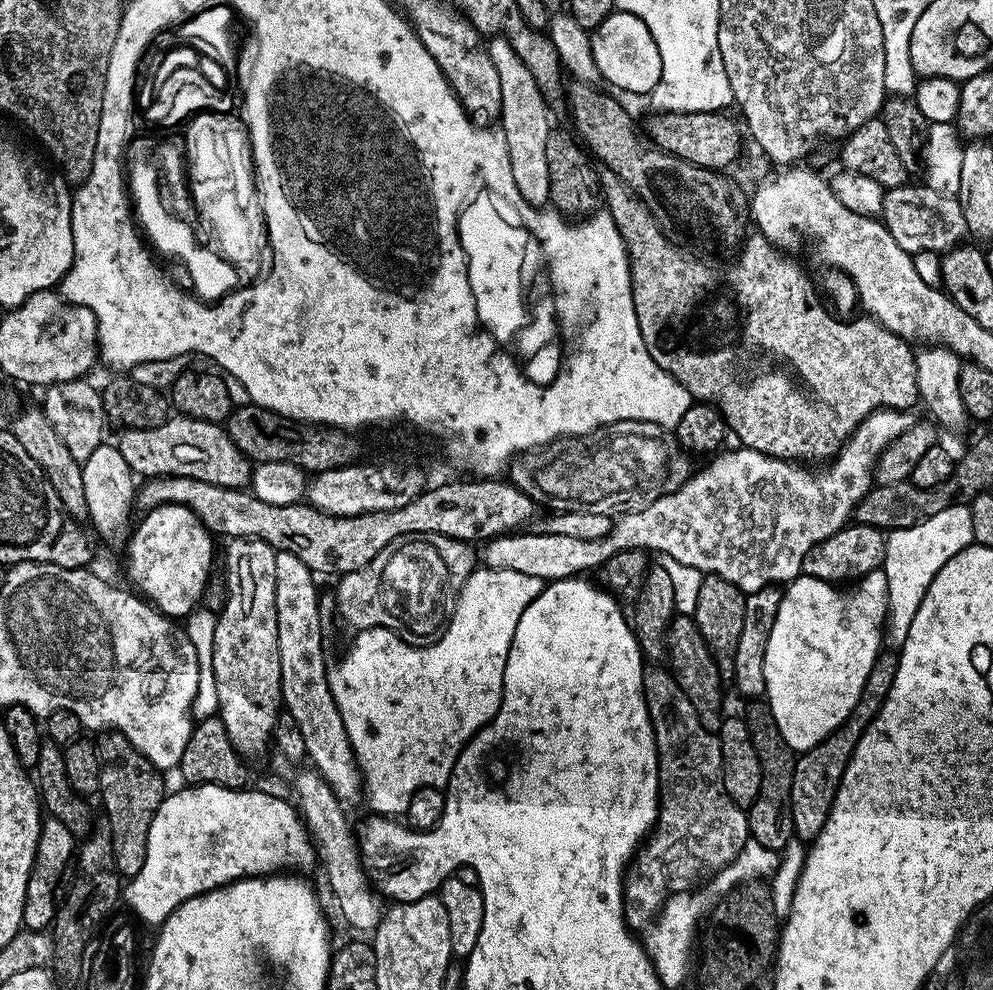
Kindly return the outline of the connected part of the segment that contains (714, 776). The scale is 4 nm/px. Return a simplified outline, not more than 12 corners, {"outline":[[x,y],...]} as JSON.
{"outline":[[660,666],[644,673],[660,798],[622,876],[622,920],[750,838],[726,794],[719,735]]}

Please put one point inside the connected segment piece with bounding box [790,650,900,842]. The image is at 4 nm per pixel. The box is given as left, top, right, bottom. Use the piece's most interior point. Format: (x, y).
(817, 774)

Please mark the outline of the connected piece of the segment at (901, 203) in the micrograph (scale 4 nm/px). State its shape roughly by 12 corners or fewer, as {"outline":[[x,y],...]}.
{"outline":[[915,182],[884,193],[880,216],[910,254],[968,236],[959,199]]}

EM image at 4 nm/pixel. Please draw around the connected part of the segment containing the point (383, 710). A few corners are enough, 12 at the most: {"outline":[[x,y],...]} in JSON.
{"outline":[[477,567],[415,648],[360,634],[328,685],[384,818],[447,789],[545,581]]}

